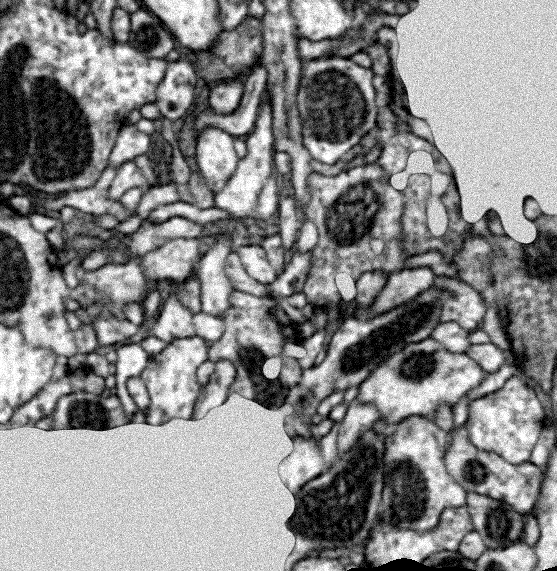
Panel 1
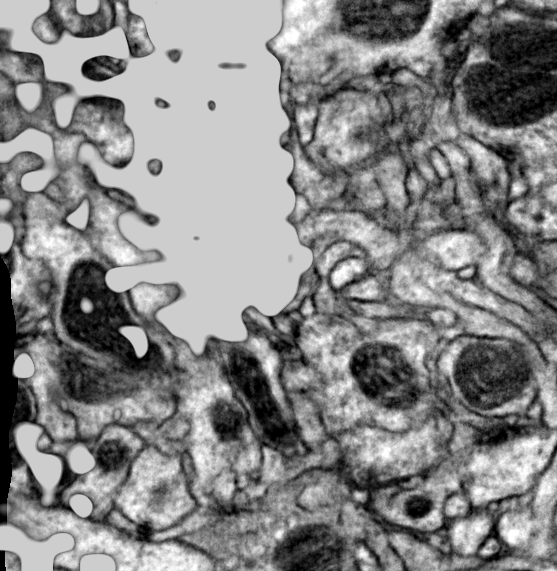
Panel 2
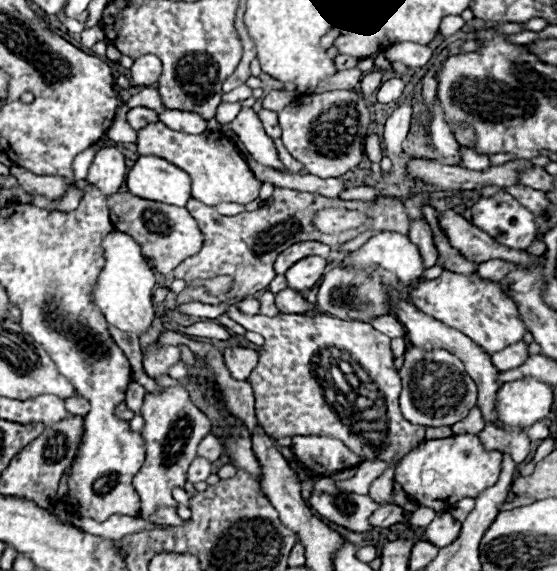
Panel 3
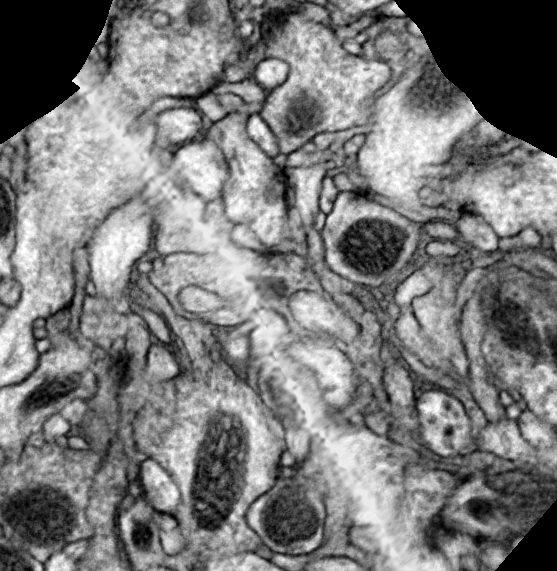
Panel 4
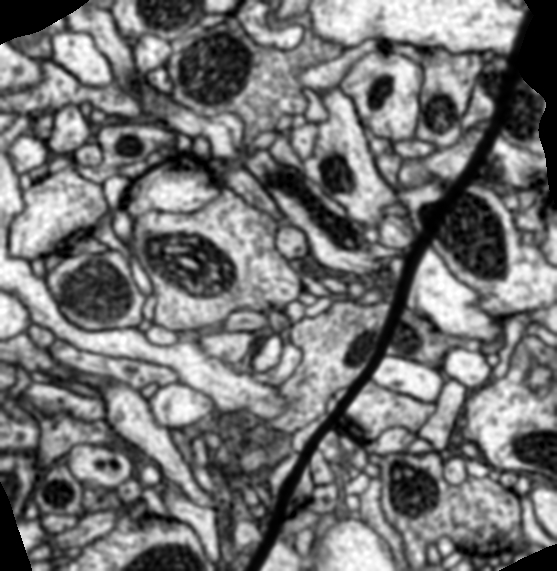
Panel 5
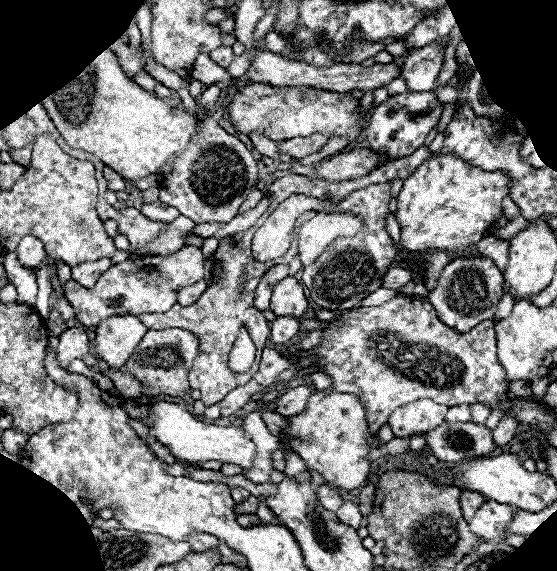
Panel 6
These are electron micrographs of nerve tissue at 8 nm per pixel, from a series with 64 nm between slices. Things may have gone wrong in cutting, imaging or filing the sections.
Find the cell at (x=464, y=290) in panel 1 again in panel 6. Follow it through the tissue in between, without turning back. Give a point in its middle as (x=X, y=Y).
(x=330, y=499)

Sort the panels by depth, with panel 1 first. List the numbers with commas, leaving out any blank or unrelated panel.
1, 2, 5, 3, 4, 6

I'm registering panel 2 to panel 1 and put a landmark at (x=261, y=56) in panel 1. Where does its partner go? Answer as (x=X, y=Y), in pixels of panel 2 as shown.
(x=553, y=309)

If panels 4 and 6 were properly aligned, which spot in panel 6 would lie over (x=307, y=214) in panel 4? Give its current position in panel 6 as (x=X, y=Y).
(x=176, y=233)

